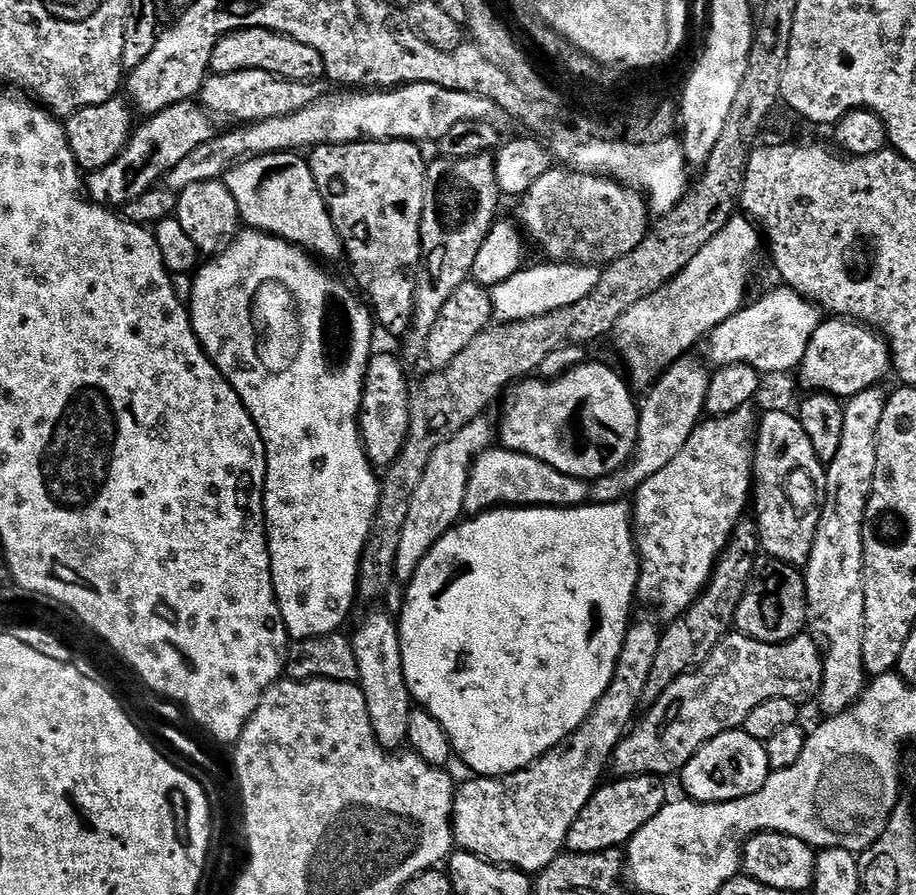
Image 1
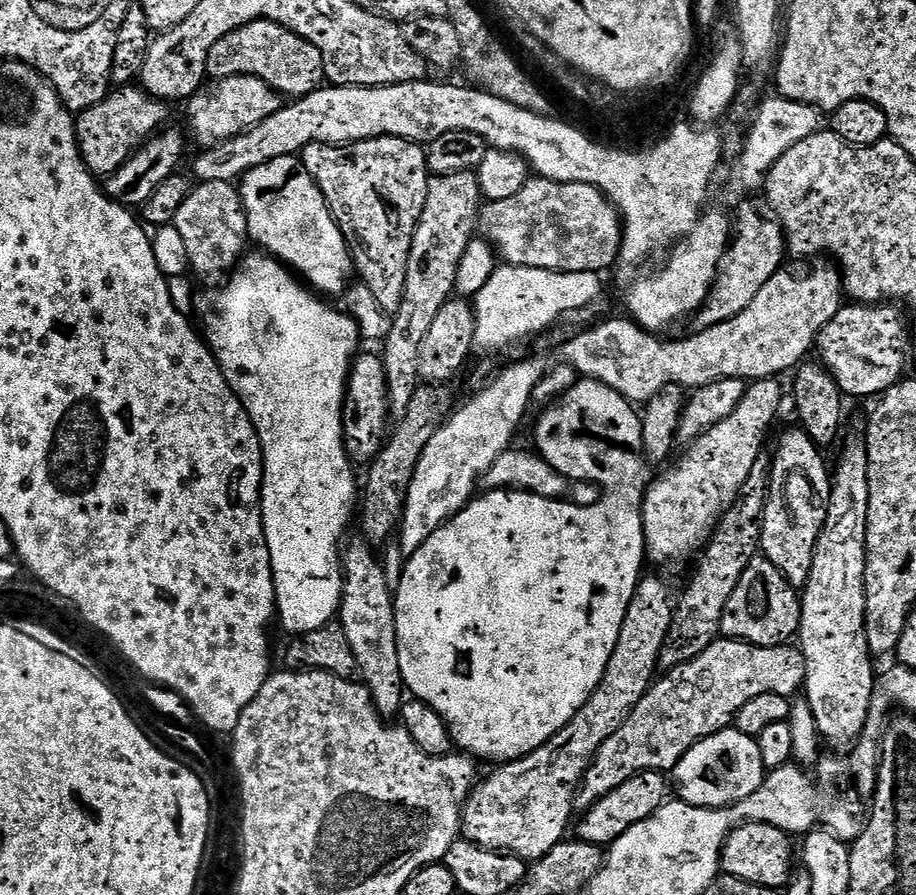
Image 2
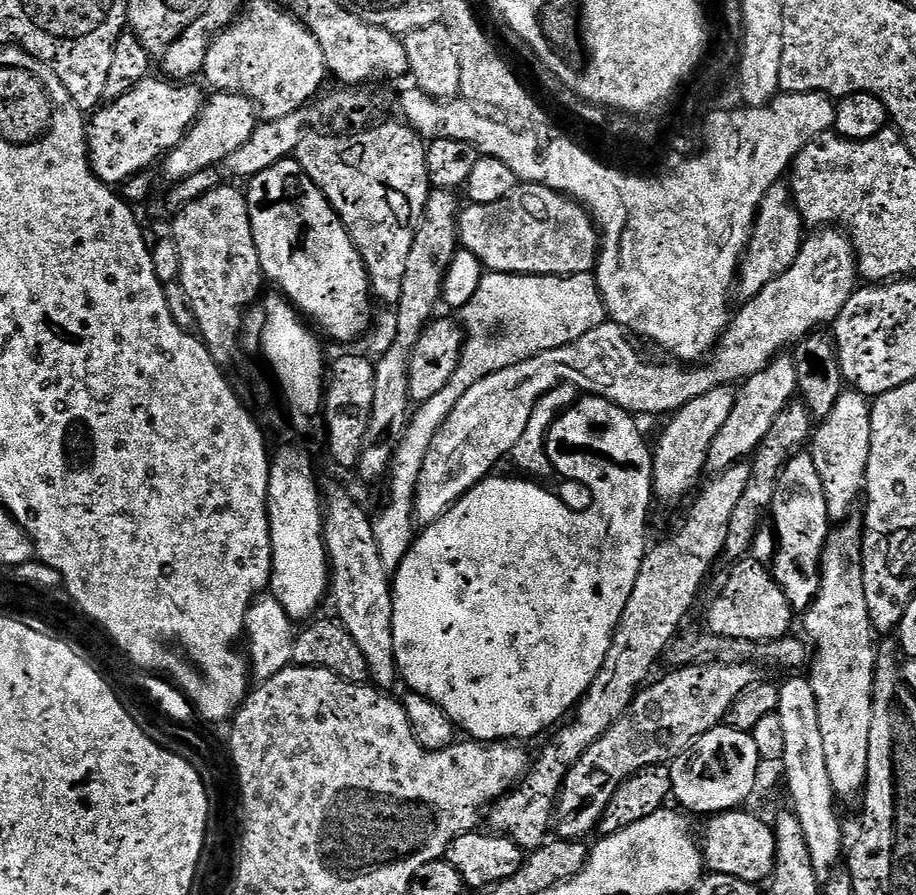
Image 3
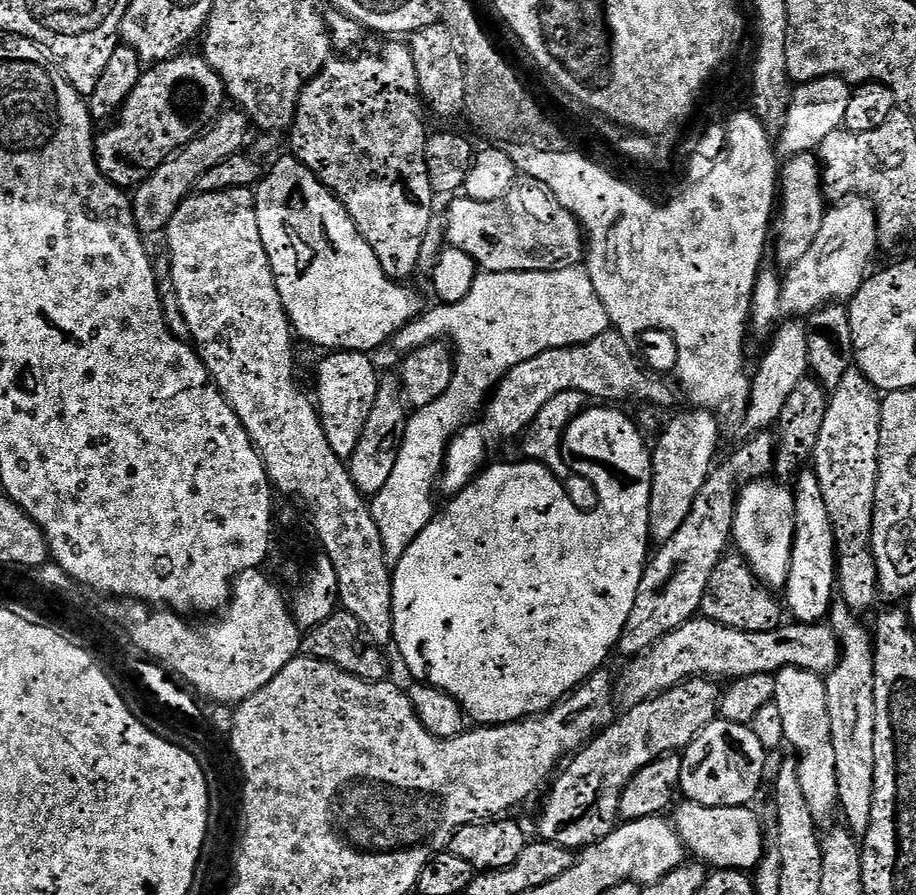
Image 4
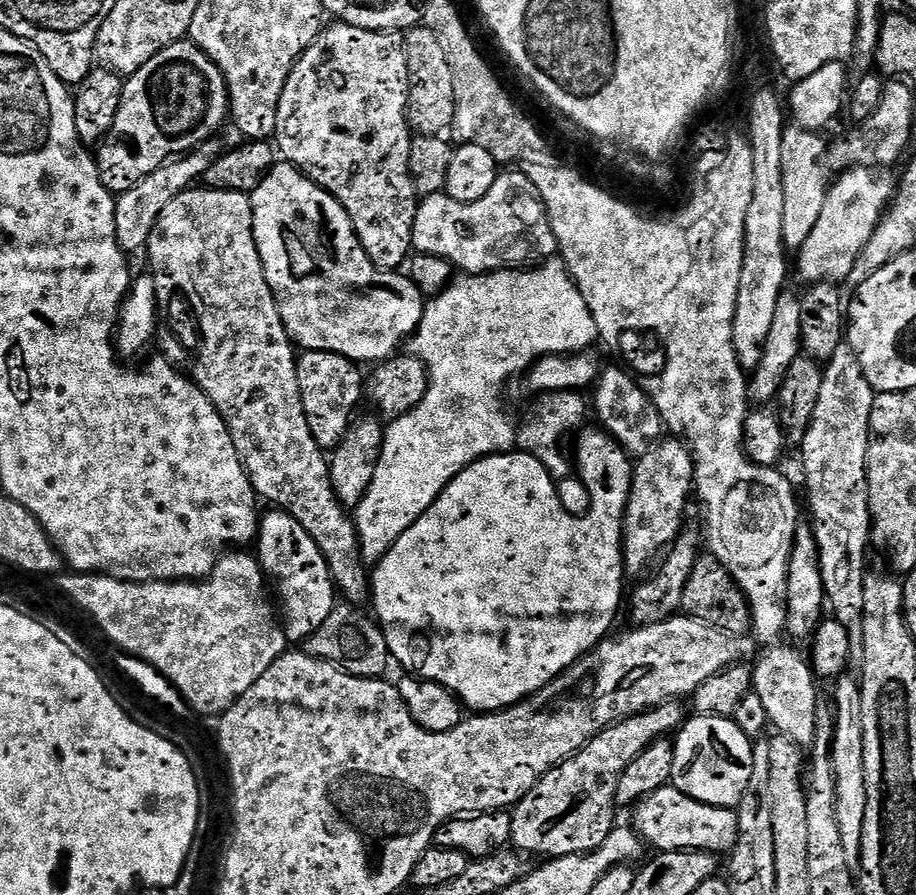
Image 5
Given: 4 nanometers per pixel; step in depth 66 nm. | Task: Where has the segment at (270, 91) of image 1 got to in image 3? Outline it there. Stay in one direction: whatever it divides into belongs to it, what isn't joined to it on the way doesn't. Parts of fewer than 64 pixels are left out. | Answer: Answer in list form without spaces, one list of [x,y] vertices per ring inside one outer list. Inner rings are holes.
[[[213,91],[211,95],[205,99],[200,117],[193,122],[182,142],[178,142],[178,146],[163,157],[165,181],[181,180],[190,174],[198,174],[198,170],[223,165],[228,156],[234,154],[238,146],[243,146],[250,134],[254,134],[258,109],[248,97],[237,92]]]

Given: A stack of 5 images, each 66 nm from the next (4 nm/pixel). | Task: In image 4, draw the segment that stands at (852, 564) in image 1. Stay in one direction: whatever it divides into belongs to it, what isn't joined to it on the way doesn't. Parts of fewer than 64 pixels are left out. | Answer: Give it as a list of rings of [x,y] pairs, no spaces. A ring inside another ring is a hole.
[[[839,606],[830,612],[830,627],[832,633],[839,641],[839,660],[827,673],[824,680],[825,688],[825,710],[827,735],[830,737],[830,757],[835,764],[837,780],[838,808],[844,811],[847,827],[853,833],[863,833],[870,820],[872,809],[872,786],[874,782],[874,636],[859,624],[857,617],[848,608]]]

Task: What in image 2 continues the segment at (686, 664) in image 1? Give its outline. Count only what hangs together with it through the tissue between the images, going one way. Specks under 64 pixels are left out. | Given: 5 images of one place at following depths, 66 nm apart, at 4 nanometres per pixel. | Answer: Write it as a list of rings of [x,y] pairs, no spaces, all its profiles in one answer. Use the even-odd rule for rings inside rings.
[[[761,454],[754,462],[754,470],[750,470],[750,478],[746,478],[738,498],[729,508],[724,509],[724,515],[708,537],[699,557],[700,565],[697,566],[684,597],[681,600],[679,597],[675,605],[670,630],[666,634],[660,655],[661,669],[688,664],[698,658],[698,654],[702,654],[702,650],[706,650],[721,635],[720,623],[726,610],[726,602],[730,602],[730,594],[734,594],[738,578],[746,574],[746,566],[750,566],[750,562],[760,552],[762,518],[768,501],[768,477],[771,471],[771,459]]]

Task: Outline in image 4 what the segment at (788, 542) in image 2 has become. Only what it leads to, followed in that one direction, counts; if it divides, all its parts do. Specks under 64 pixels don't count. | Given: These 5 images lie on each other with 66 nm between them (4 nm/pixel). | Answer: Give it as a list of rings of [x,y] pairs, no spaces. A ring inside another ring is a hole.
[[[806,470],[806,473],[799,478],[796,490],[797,510],[794,517],[798,527],[792,540],[788,576],[782,587],[782,594],[784,594],[782,600],[787,611],[788,608],[792,611],[793,621],[814,624],[825,617],[832,590],[834,594],[834,589],[837,587],[837,557],[834,555],[833,528],[813,471]]]

